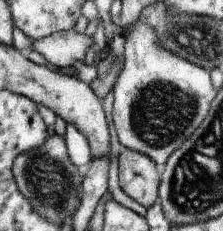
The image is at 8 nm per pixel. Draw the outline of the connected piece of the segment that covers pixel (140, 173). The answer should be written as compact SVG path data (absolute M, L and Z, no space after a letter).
M121 148L117 158L121 190L143 208L153 206L155 198L159 196L161 184L161 176L155 170L155 162L149 156L129 148Z

